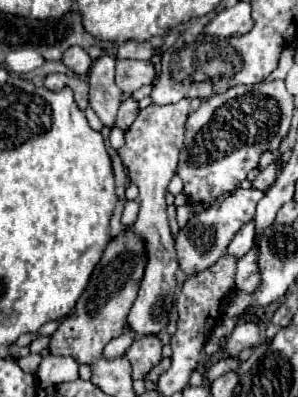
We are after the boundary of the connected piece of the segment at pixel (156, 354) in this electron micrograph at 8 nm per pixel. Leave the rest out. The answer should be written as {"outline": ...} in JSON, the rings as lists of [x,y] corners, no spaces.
{"outline":[[[142,336],[142,340],[132,342],[126,358],[132,364],[132,376],[144,378],[162,360],[162,340],[158,336]]]}

